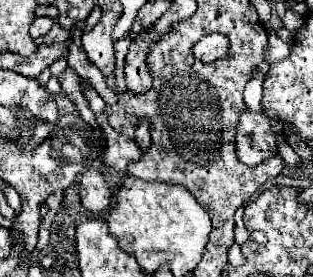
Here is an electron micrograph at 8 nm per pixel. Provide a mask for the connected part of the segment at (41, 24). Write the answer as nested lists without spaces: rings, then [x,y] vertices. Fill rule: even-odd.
[[[36,17],[30,25],[30,35],[32,37],[40,37],[40,35],[46,35],[50,29],[52,29],[52,19],[50,17]]]

